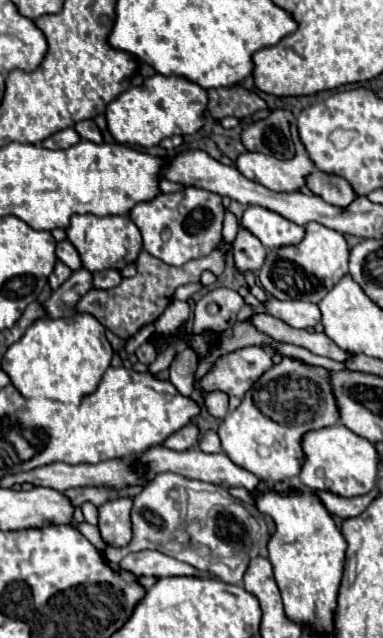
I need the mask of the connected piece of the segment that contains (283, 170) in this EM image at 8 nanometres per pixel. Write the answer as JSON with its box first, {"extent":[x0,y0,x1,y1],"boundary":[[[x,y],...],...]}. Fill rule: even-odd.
{"extent":[235,123,315,191],"boundary":[[[295,123],[291,124],[290,131],[296,149],[295,157],[291,161],[279,161],[271,155],[245,151],[235,161],[237,171],[247,179],[265,185],[271,191],[297,191],[299,187],[303,187],[303,177],[315,167],[305,153]]]}

